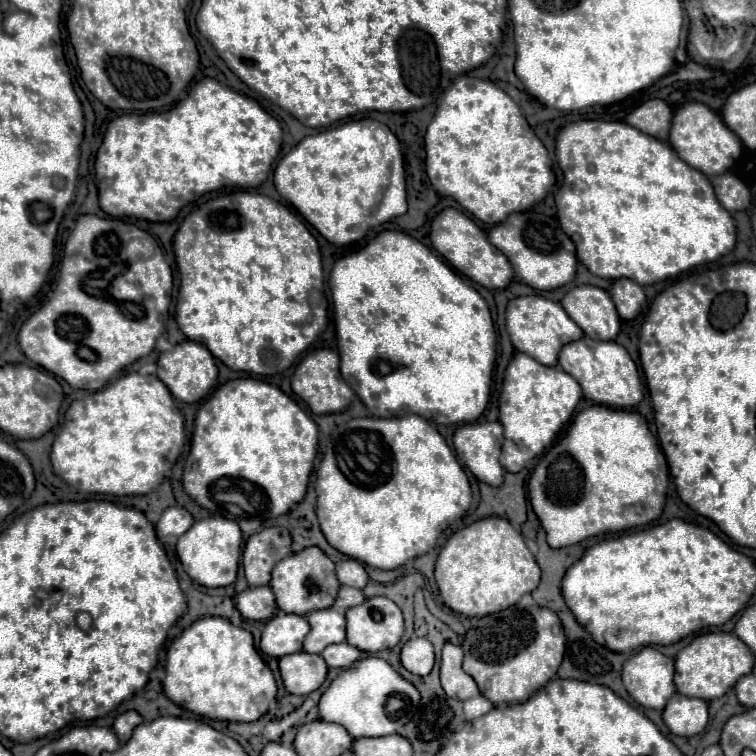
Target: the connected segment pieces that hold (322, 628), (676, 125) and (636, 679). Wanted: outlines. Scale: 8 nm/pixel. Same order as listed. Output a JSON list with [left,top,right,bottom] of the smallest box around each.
[[304,608,346,654],[670,102,742,176],[622,646,676,710]]

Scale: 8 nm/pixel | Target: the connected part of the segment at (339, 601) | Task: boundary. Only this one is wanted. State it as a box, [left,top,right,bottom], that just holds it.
[334,586,366,610]

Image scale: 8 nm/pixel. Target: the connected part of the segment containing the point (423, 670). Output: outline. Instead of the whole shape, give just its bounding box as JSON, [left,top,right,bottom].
[400,636,434,676]

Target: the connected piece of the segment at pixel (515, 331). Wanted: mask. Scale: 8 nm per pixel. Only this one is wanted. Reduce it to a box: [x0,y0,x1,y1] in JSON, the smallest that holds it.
[506,294,584,366]

